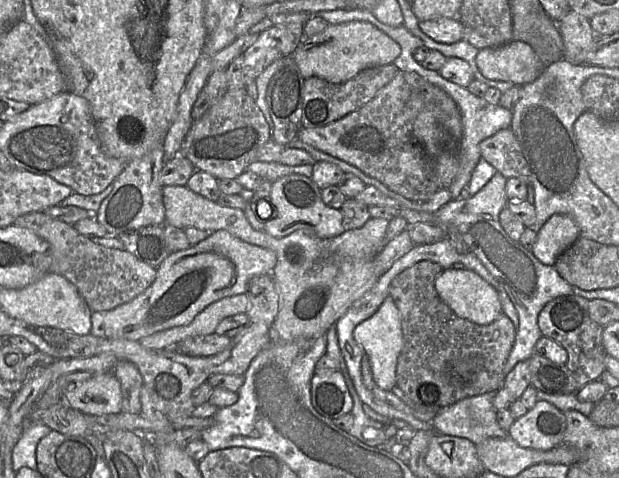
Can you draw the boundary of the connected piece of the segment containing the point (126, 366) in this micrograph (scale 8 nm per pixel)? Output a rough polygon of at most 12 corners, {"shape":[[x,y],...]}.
{"shape":[[119,359],[121,412],[140,414],[144,381],[133,362]]}

